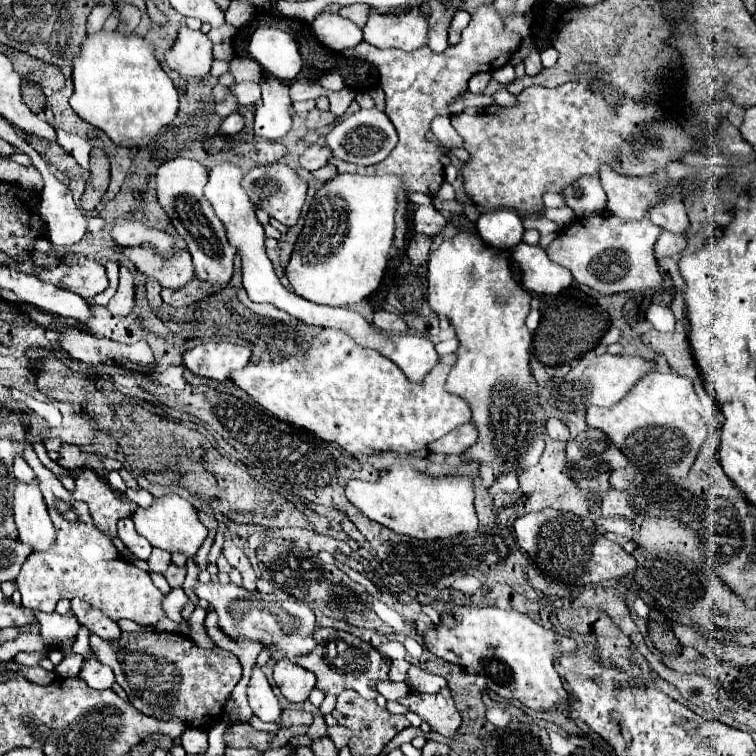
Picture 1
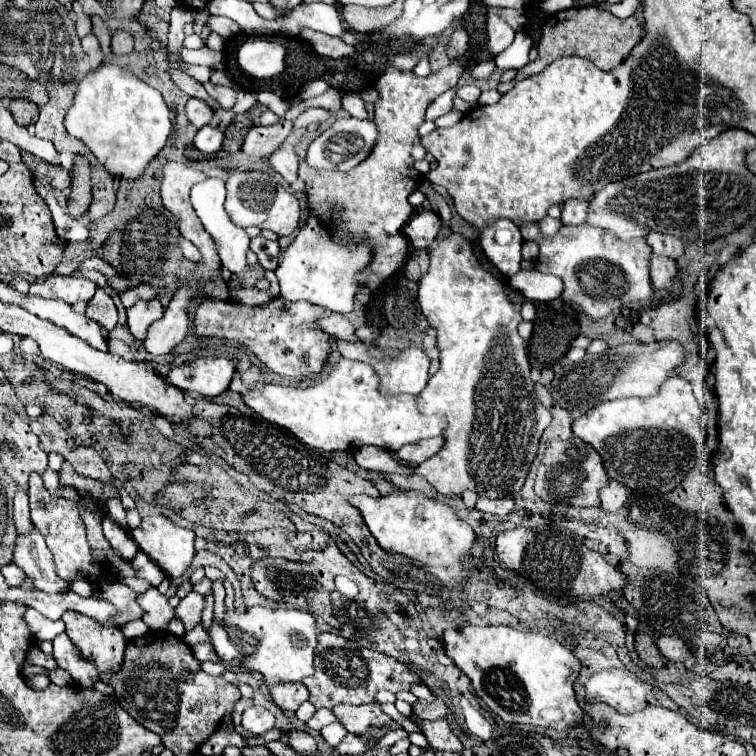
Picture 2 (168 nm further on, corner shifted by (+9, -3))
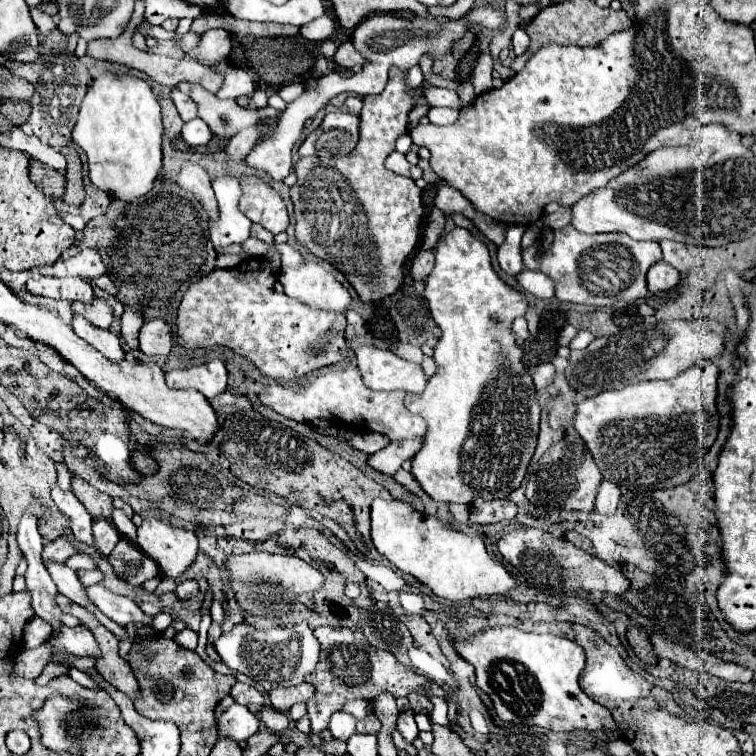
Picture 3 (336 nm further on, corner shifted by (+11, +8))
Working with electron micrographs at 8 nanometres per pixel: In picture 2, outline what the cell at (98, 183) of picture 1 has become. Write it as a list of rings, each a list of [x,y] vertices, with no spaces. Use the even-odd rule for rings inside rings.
[[[75,157],[75,165],[71,171],[71,195],[67,199],[67,209],[69,215],[73,217],[81,217],[83,213],[87,213],[89,205],[91,205],[91,183],[89,183],[89,161],[85,157]]]

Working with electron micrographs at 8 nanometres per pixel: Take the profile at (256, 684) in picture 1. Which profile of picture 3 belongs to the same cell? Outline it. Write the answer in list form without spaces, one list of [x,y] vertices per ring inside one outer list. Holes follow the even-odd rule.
[[[233,704],[219,716],[219,732],[233,738],[235,742],[245,742],[259,730],[259,718],[245,706]]]

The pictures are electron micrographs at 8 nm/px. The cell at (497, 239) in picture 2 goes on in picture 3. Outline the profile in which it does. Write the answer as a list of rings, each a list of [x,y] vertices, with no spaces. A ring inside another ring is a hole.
[[[507,226],[505,228],[505,240],[497,250],[497,262],[507,272],[517,276],[517,272],[523,270],[523,258],[521,258],[521,238],[525,234],[525,226]]]

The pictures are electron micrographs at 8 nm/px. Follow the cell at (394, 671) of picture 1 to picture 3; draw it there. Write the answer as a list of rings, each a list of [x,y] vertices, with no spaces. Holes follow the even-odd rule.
[[[429,696],[429,700],[433,704],[431,720],[437,722],[437,724],[445,724],[447,726],[449,724],[449,720],[447,720],[447,702],[441,700],[441,698],[437,698],[437,696]]]

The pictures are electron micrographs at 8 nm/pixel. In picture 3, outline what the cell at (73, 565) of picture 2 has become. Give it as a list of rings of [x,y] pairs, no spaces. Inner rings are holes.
[[[47,510],[39,520],[39,532],[49,542],[57,540],[67,528],[71,528],[71,518],[59,510]]]

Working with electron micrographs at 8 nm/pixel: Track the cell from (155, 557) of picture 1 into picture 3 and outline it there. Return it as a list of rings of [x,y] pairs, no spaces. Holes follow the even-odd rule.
[[[127,538],[119,540],[115,550],[109,554],[109,562],[113,564],[115,572],[123,580],[127,580],[131,586],[139,586],[145,580],[159,576],[157,562],[153,562],[153,558],[145,556],[145,552],[141,552]]]

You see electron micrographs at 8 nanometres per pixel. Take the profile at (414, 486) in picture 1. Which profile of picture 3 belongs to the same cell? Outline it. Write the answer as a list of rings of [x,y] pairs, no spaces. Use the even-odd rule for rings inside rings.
[[[373,500],[371,538],[379,554],[393,566],[415,576],[441,598],[465,600],[473,596],[503,596],[515,586],[509,572],[487,554],[481,536],[453,530],[439,518],[417,512],[403,500]]]

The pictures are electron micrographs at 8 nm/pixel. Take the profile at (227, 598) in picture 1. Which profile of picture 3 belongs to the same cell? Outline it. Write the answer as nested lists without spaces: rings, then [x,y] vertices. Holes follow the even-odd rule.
[[[247,622],[233,626],[229,634],[223,634],[215,640],[215,650],[221,656],[223,664],[229,668],[251,676],[263,690],[273,690],[279,686],[295,686],[303,682],[303,676],[315,670],[319,660],[319,644],[313,636],[313,630],[307,622],[277,626],[277,628],[255,628]]]

